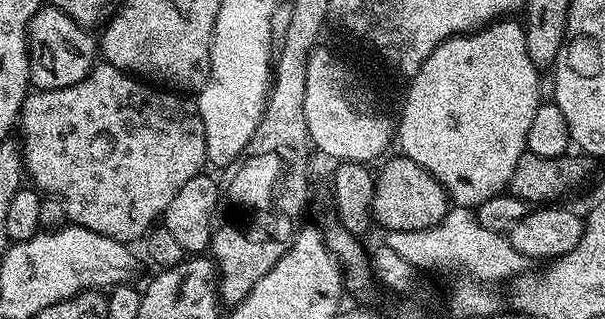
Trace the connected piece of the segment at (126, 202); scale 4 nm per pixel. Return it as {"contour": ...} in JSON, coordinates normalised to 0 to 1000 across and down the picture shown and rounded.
{"contour":[[[169,191],[155,207],[150,229],[139,251],[131,263],[117,263],[117,276],[91,276],[89,282],[56,279],[35,332],[31,373],[31,420],[35,408],[31,455],[41,498],[41,542],[46,567],[55,567],[56,574],[50,574],[63,599],[104,627],[104,639],[111,652],[114,696],[119,705],[136,708],[149,718],[150,727],[187,743],[190,755],[208,765],[218,762],[218,746],[238,749],[255,699],[271,674],[276,639],[283,639],[283,627],[289,627],[289,611],[294,608],[296,589],[302,589],[302,577],[309,577],[309,564],[316,564],[326,545],[334,542],[340,530],[339,520],[342,520],[339,489],[342,439],[339,436],[336,376],[326,348],[324,317],[312,310],[311,320],[306,307],[311,304],[301,301],[293,288],[281,288],[273,276],[261,276],[253,263],[241,263],[238,254],[228,251],[221,235],[208,232],[205,219],[190,213],[177,191]]]}

